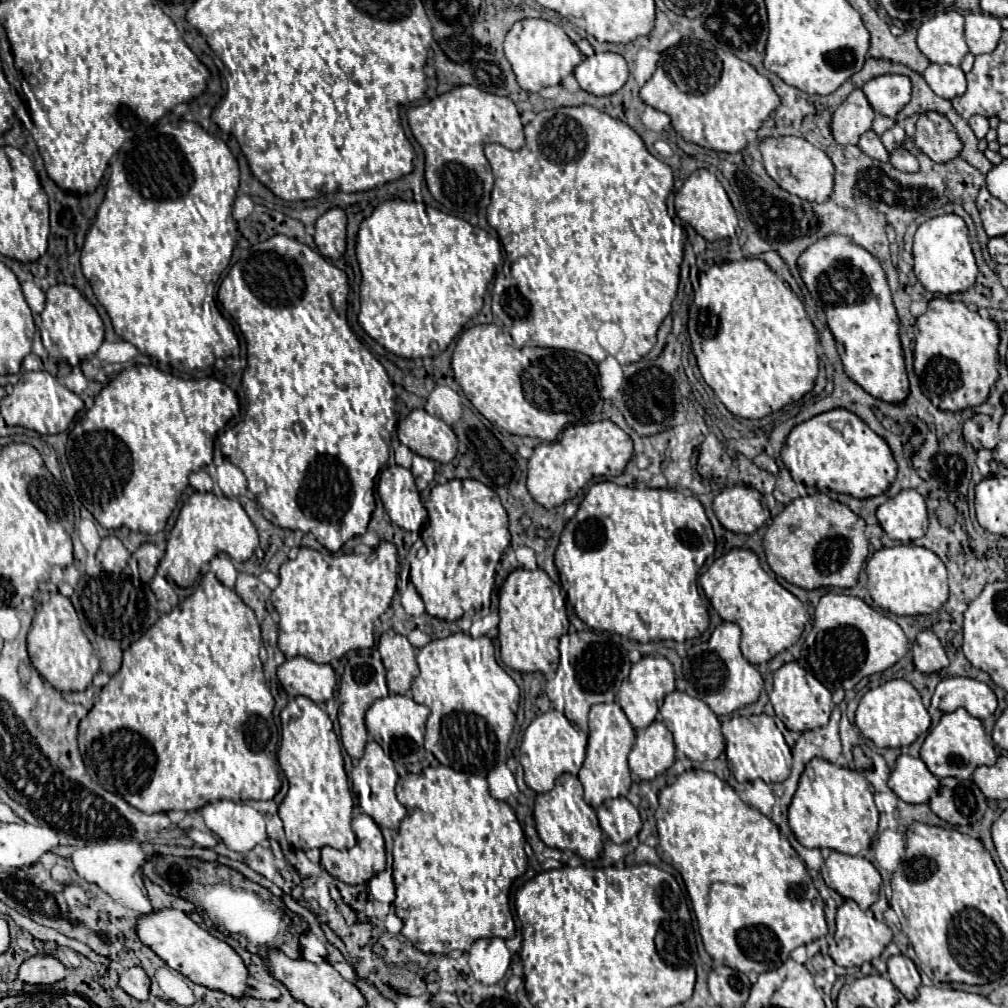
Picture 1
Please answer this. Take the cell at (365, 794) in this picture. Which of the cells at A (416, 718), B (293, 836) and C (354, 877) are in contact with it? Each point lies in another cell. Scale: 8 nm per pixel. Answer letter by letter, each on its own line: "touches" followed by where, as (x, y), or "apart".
A: touches (383, 750)
B: touches (349, 786)
C: touches (374, 821)

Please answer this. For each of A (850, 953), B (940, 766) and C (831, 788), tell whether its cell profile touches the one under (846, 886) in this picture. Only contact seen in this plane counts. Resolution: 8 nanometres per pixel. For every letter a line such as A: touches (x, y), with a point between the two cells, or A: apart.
A: touches (857, 904)
B: apart
C: touches (846, 853)

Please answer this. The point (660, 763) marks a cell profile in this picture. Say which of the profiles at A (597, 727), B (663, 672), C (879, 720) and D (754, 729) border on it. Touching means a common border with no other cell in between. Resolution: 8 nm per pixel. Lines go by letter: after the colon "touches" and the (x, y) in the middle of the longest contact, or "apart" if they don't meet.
A: touches (628, 755)
B: touches (646, 727)
C: apart
D: apart

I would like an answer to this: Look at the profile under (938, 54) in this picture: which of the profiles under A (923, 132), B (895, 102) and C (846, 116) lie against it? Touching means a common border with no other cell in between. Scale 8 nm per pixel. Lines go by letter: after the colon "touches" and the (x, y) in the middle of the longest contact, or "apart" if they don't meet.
A: apart
B: apart
C: apart

